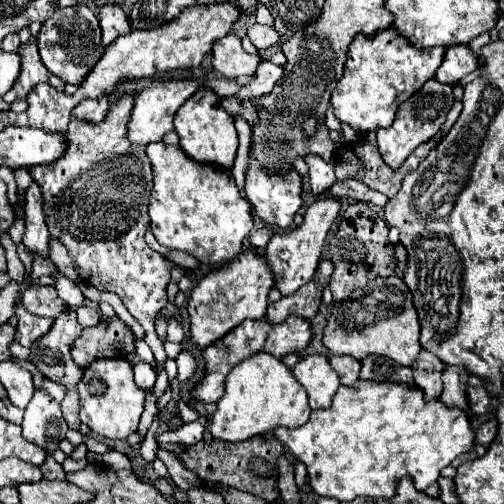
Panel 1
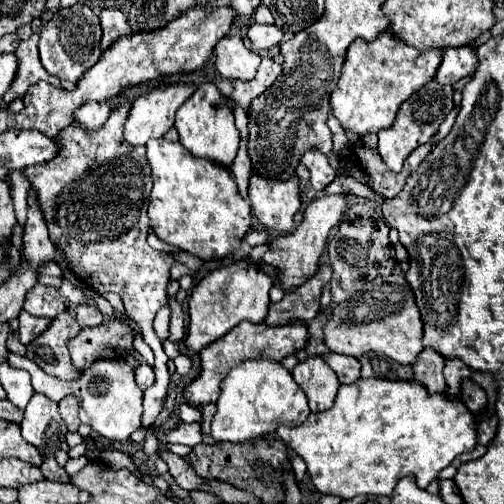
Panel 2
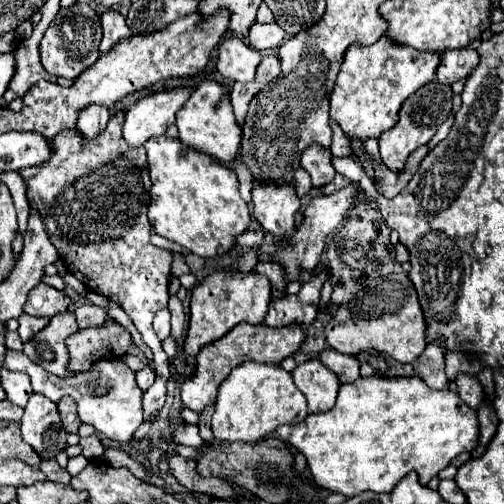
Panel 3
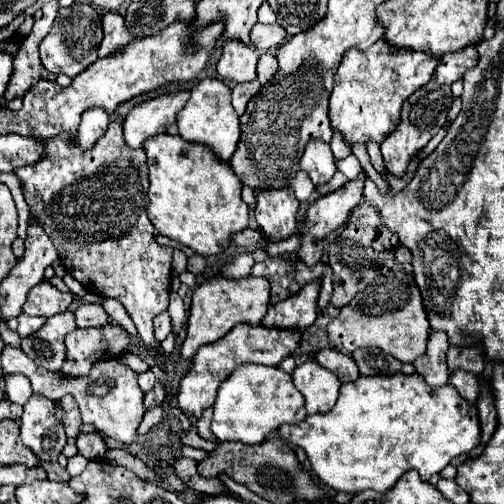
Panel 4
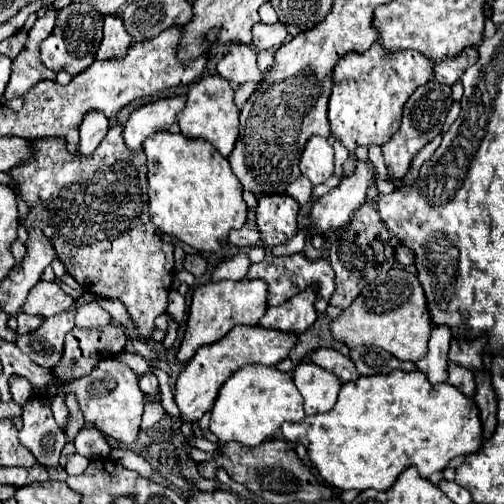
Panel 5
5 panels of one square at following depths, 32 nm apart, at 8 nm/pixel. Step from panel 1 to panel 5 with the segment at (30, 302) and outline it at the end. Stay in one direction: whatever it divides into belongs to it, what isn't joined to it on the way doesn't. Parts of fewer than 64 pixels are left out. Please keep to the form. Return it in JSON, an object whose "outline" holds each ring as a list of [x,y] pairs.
{"outline":[[[38,282],[30,290],[28,300],[22,306],[22,312],[40,314],[40,316],[54,316],[58,312],[70,310],[72,304],[74,304],[74,300],[56,282]]]}

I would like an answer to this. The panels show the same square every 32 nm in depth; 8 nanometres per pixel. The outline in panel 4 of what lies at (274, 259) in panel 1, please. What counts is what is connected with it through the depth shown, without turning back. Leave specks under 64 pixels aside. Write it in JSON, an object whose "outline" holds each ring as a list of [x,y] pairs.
{"outline":[[[362,170],[354,180],[348,180],[338,190],[328,192],[326,196],[316,198],[310,204],[310,208],[306,212],[306,226],[300,230],[300,234],[302,234],[302,248],[296,252],[296,256],[300,256],[306,264],[316,264],[322,258],[322,240],[324,240],[324,236],[328,232],[336,230],[336,228],[344,226],[346,220],[348,220],[348,216],[350,216],[350,212],[352,212],[352,208],[360,206],[360,202],[364,198],[364,180],[366,178],[368,178],[368,174]]]}

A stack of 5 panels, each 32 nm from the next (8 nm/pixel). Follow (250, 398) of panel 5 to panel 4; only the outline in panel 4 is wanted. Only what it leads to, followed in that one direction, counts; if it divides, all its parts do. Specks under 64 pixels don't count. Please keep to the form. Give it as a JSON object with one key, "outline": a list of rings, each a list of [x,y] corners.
{"outline":[[[242,364],[220,386],[210,428],[220,442],[236,440],[242,444],[260,444],[282,424],[298,424],[304,418],[304,396],[288,372],[274,366]]]}

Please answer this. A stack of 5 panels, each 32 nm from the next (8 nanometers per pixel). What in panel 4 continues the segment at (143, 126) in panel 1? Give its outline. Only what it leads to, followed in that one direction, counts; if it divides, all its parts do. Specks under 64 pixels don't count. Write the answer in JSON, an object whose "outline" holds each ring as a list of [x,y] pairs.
{"outline":[[[188,92],[166,94],[138,104],[124,120],[124,140],[130,148],[140,148],[150,134],[166,132],[176,122],[176,114],[184,108]]]}

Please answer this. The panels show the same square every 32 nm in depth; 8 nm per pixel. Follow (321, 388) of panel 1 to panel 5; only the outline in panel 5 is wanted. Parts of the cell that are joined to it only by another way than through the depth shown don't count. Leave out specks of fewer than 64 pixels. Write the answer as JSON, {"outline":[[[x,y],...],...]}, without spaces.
{"outline":[[[302,362],[294,370],[292,378],[304,398],[306,414],[320,414],[332,410],[342,386],[342,382],[332,372],[312,362]]]}

